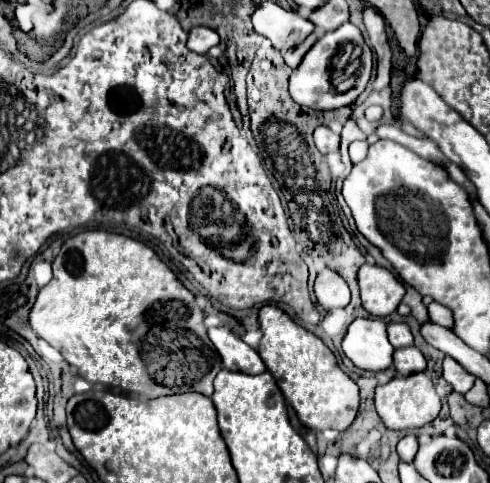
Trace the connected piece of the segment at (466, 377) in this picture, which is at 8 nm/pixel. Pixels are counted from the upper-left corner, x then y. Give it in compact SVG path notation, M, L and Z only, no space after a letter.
M444 358L444 378L452 384L452 388L456 390L456 392L460 392L460 394L466 394L470 388L472 388L472 384L474 384L474 376L472 374L468 374L456 360L452 360L452 358Z

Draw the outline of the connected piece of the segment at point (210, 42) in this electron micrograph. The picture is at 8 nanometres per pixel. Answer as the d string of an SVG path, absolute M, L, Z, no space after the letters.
M198 26L190 30L190 38L188 38L188 48L196 54L206 54L212 46L216 46L220 42L218 34L214 30L208 30L206 26Z

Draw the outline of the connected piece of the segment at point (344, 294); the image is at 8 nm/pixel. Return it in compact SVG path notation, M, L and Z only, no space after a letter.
M324 268L314 282L314 294L318 298L318 304L326 310L330 308L342 308L350 302L350 288L346 280L336 274L330 268Z

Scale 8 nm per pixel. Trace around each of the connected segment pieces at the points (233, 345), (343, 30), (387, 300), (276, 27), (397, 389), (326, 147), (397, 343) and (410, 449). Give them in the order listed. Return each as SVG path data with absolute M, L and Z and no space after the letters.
M208 328L208 336L222 356L226 370L242 374L260 374L266 370L262 358L240 336L228 328Z
M344 22L340 28L326 32L308 50L302 64L290 76L290 94L300 106L312 110L336 110L352 104L366 88L372 74L372 50L362 38L362 32Z
M364 264L358 270L358 284L362 306L372 316L392 314L404 296L404 284L386 268L376 264Z
M262 2L252 14L252 22L256 32L270 38L272 46L280 52L296 48L316 28L298 12L284 10L274 2Z
M426 372L396 376L388 384L376 388L376 412L388 430L418 430L438 416L440 398L434 390L432 378Z
M318 126L314 130L314 142L316 142L316 148L322 152L322 154L330 154L330 152L338 152L338 144L340 144L340 136L334 134L330 128L326 126Z
M388 324L388 338L394 348L406 348L414 344L414 336L408 328L408 324Z
M408 434L408 436L404 436L398 442L398 456L400 456L402 462L408 462L410 464L414 460L416 452L418 452L418 440L416 440L414 434Z

